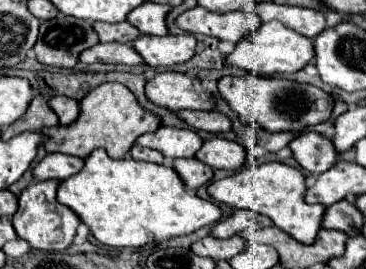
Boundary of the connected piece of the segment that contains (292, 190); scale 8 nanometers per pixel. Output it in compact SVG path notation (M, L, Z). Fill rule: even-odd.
M269 162L269 164L259 164L249 170L241 170L233 176L215 180L209 184L207 194L215 198L221 204L227 204L231 208L245 208L257 214L263 214L271 218L271 222L299 240L301 244L315 242L317 232L321 230L321 218L325 212L325 206L315 206L315 204L305 204L303 194L305 194L305 176L301 170L291 168L281 162Z

